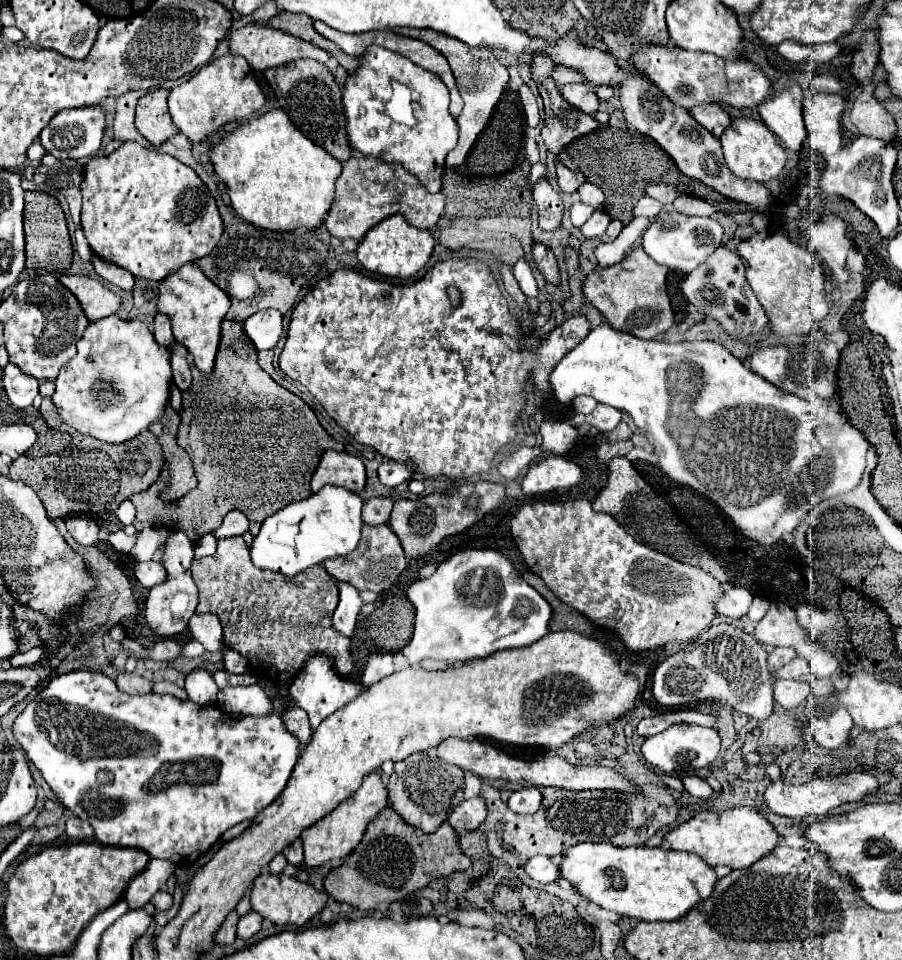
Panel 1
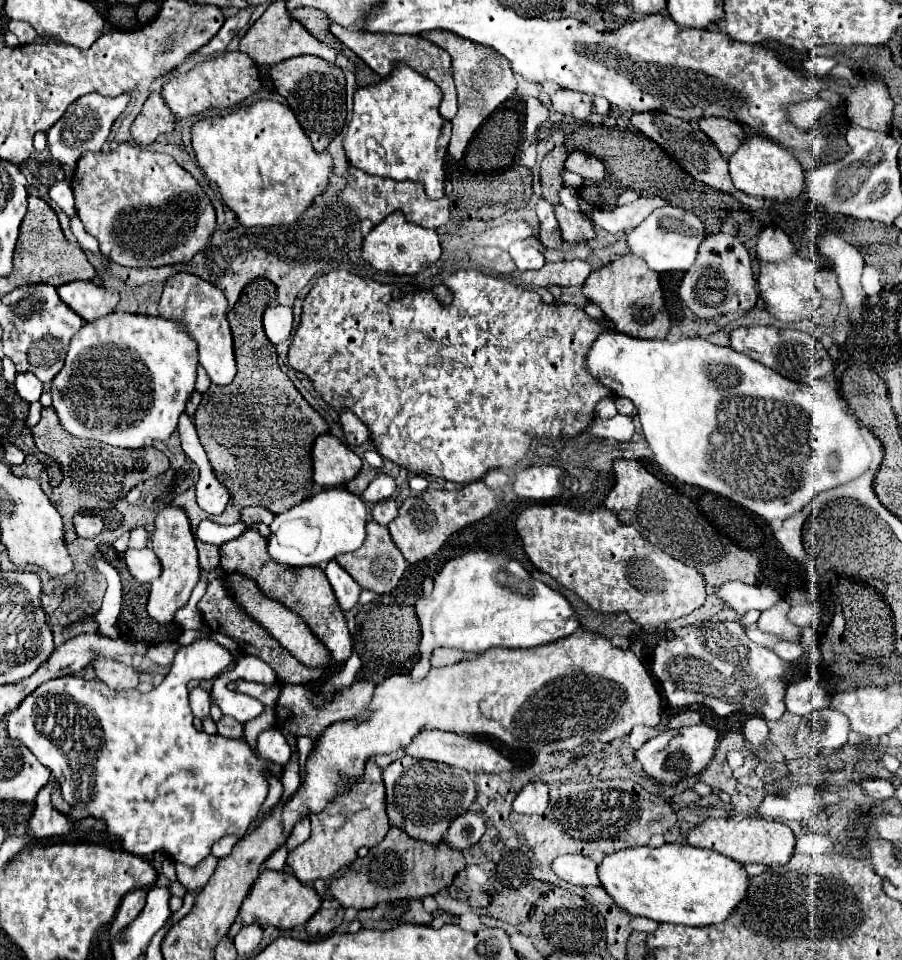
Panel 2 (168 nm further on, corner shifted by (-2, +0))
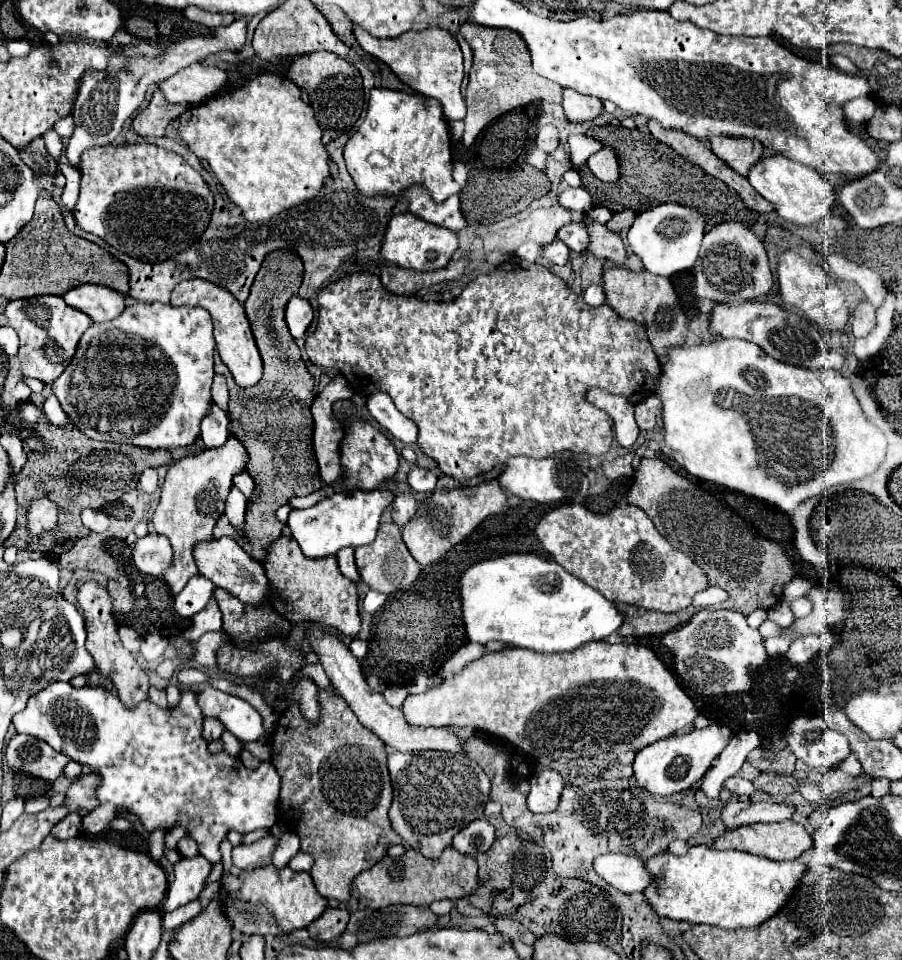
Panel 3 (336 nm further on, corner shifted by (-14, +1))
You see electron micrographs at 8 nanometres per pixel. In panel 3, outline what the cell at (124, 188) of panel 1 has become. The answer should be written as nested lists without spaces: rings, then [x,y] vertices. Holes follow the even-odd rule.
[[[150,143],[104,145],[92,147],[80,157],[80,195],[74,207],[74,221],[80,229],[104,239],[108,245],[134,259],[156,263],[172,259],[178,251],[188,249],[202,233],[210,219],[214,197],[196,169],[180,155]]]

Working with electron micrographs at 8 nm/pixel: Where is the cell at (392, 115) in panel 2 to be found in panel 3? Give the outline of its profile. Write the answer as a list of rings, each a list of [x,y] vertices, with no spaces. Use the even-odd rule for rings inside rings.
[[[372,89],[366,119],[348,139],[344,159],[358,191],[368,197],[396,197],[410,185],[422,185],[440,203],[460,191],[452,179],[450,133],[440,101],[424,95]]]

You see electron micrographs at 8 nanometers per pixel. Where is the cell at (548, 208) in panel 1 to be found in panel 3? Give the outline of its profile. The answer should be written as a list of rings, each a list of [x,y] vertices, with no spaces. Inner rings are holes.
[[[584,219],[582,223],[588,227],[588,233],[590,233],[590,247],[588,247],[588,251],[598,255],[598,257],[602,257],[602,259],[610,259],[616,265],[624,267],[626,265],[626,249],[622,245],[620,235],[608,231],[604,225],[594,223],[590,219]]]

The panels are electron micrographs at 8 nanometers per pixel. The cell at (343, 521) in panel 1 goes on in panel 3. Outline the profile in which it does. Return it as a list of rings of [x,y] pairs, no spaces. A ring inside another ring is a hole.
[[[390,490],[336,492],[308,509],[294,509],[288,517],[288,527],[306,557],[318,559],[336,555],[342,547],[360,547],[372,543],[376,539],[380,515],[394,498]]]

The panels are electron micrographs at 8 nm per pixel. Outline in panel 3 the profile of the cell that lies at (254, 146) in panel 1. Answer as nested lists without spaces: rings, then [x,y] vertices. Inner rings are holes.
[[[258,75],[246,87],[232,93],[220,93],[210,97],[198,107],[188,107],[178,117],[178,133],[188,149],[202,161],[208,161],[210,169],[226,189],[228,199],[242,209],[248,221],[266,221],[268,215],[300,205],[318,195],[320,187],[330,175],[328,153],[322,145],[322,129],[308,103],[302,101],[302,89],[276,75]]]

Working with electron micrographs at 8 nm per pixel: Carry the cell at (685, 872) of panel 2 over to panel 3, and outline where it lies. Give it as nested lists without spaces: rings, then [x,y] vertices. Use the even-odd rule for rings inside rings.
[[[706,845],[690,847],[686,855],[678,857],[674,853],[656,855],[646,861],[648,869],[662,879],[662,885],[652,885],[644,895],[648,897],[648,903],[654,907],[654,911],[660,917],[676,919],[676,921],[688,921],[688,923],[708,923],[722,929],[748,929],[758,927],[764,921],[772,919],[794,895],[796,887],[800,885],[802,875],[806,873],[806,863],[802,859],[796,861],[770,861],[766,857],[758,857],[744,851],[716,851]]]

